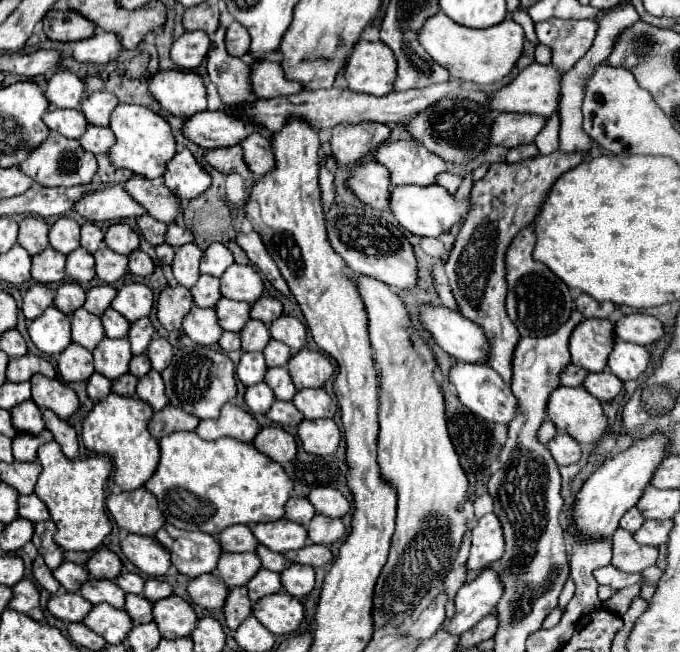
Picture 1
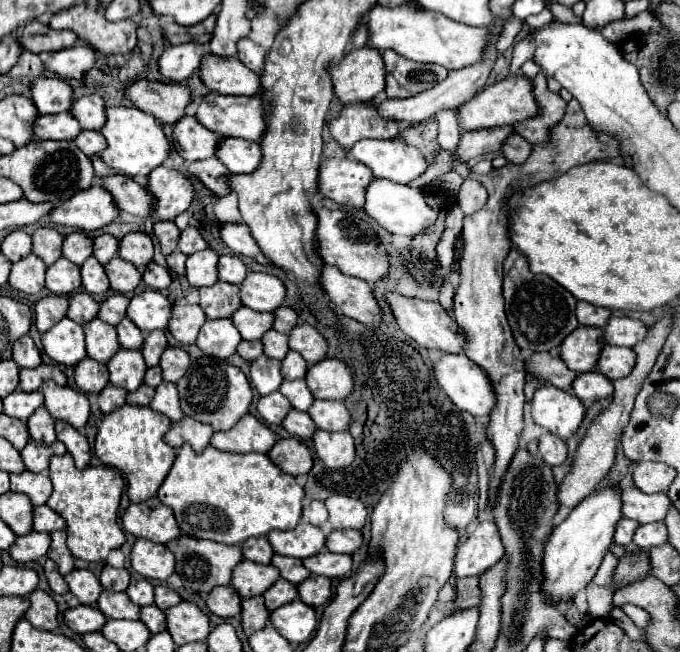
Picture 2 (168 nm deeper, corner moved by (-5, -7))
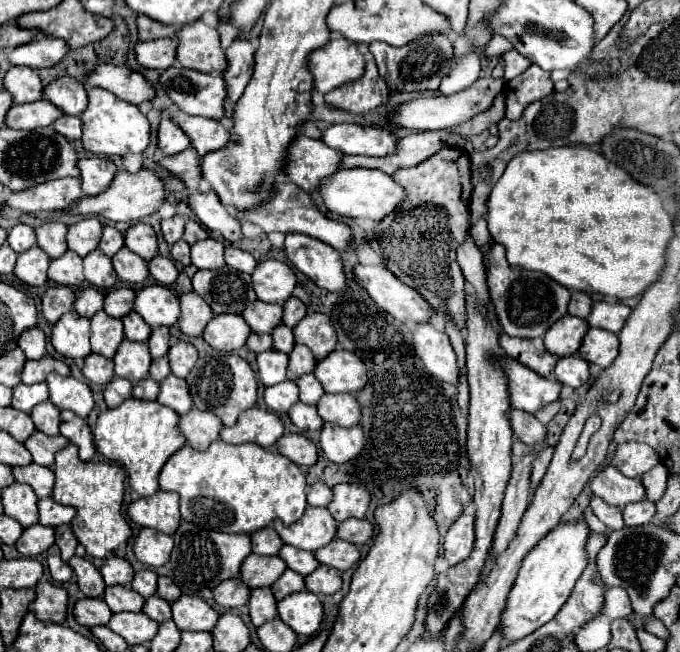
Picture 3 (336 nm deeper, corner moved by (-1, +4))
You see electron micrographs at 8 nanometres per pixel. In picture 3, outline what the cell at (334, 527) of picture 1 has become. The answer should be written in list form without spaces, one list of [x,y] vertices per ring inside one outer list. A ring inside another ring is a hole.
[[[351,518],[345,522],[339,522],[339,532],[337,538],[351,542],[351,544],[365,544],[373,534],[373,526],[367,520],[359,520],[359,518]]]

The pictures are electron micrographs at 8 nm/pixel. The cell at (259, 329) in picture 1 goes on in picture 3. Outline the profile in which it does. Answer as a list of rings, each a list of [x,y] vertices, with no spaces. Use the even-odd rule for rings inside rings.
[[[277,324],[277,328],[273,328],[271,336],[273,336],[273,348],[275,348],[275,350],[285,352],[285,354],[291,352],[291,348],[293,348],[293,344],[295,344],[295,340],[293,340],[293,330],[291,330],[291,328],[287,328],[285,324]]]

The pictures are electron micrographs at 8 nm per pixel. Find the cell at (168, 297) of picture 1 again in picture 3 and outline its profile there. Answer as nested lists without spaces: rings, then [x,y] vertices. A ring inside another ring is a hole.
[[[195,292],[181,294],[179,296],[179,306],[181,306],[181,316],[177,320],[179,330],[187,336],[201,336],[205,324],[213,316],[211,308]]]

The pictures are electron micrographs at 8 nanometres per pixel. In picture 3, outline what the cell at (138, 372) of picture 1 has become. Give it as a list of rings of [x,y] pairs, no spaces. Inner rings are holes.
[[[161,356],[159,360],[153,360],[153,362],[151,362],[149,376],[151,376],[153,380],[161,382],[161,380],[163,380],[163,378],[167,378],[169,374],[171,374],[171,370],[169,370],[169,362],[167,362],[167,358],[165,358],[165,356]]]

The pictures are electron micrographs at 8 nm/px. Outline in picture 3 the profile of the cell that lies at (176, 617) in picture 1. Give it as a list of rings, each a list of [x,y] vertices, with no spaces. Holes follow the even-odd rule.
[[[183,594],[179,600],[175,600],[171,604],[173,610],[173,622],[177,624],[179,630],[213,630],[213,626],[217,624],[219,614],[203,600],[197,596],[187,596]]]

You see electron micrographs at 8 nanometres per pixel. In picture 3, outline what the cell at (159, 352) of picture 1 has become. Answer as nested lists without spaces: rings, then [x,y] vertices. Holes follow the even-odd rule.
[[[177,342],[169,348],[167,358],[169,358],[169,364],[171,364],[171,374],[185,378],[197,362],[197,350],[189,342]]]

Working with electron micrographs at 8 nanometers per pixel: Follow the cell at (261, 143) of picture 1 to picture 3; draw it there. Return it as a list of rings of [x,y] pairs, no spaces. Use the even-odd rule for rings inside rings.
[[[181,110],[173,112],[171,118],[187,132],[187,136],[191,138],[191,146],[197,150],[199,156],[225,148],[227,140],[231,140],[231,130],[223,122],[189,116]]]

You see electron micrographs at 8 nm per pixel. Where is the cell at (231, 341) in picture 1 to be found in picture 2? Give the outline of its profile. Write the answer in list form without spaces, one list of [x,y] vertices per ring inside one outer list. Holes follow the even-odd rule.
[[[243,341],[243,343],[239,345],[237,355],[241,355],[241,357],[247,359],[247,361],[255,361],[257,357],[263,355],[263,343],[261,343],[261,341]]]

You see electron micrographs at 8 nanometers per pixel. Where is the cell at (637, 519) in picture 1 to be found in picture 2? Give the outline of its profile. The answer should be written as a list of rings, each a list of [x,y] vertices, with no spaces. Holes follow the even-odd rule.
[[[623,517],[617,525],[615,525],[615,535],[613,535],[613,543],[617,545],[631,545],[631,539],[633,539],[633,533],[635,533],[635,527],[639,527],[639,523],[635,523],[633,519],[627,519]]]

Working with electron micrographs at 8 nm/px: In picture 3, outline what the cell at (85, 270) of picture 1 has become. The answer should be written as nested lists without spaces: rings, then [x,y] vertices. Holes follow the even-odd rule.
[[[93,250],[83,258],[83,270],[85,270],[85,280],[95,288],[111,288],[117,282],[111,258],[107,258],[101,250]]]

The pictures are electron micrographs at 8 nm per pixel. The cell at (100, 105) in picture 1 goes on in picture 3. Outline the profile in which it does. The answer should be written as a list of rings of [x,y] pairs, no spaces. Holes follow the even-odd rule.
[[[57,78],[45,88],[45,98],[59,106],[65,114],[81,116],[83,108],[87,108],[87,92],[81,82],[75,78]]]

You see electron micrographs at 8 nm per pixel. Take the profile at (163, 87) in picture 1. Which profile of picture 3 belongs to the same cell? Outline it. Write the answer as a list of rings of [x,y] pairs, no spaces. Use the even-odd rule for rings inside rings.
[[[101,64],[87,74],[85,86],[97,86],[97,88],[109,90],[121,100],[131,104],[151,102],[155,98],[155,88],[151,86],[151,82],[143,74],[127,66]]]

